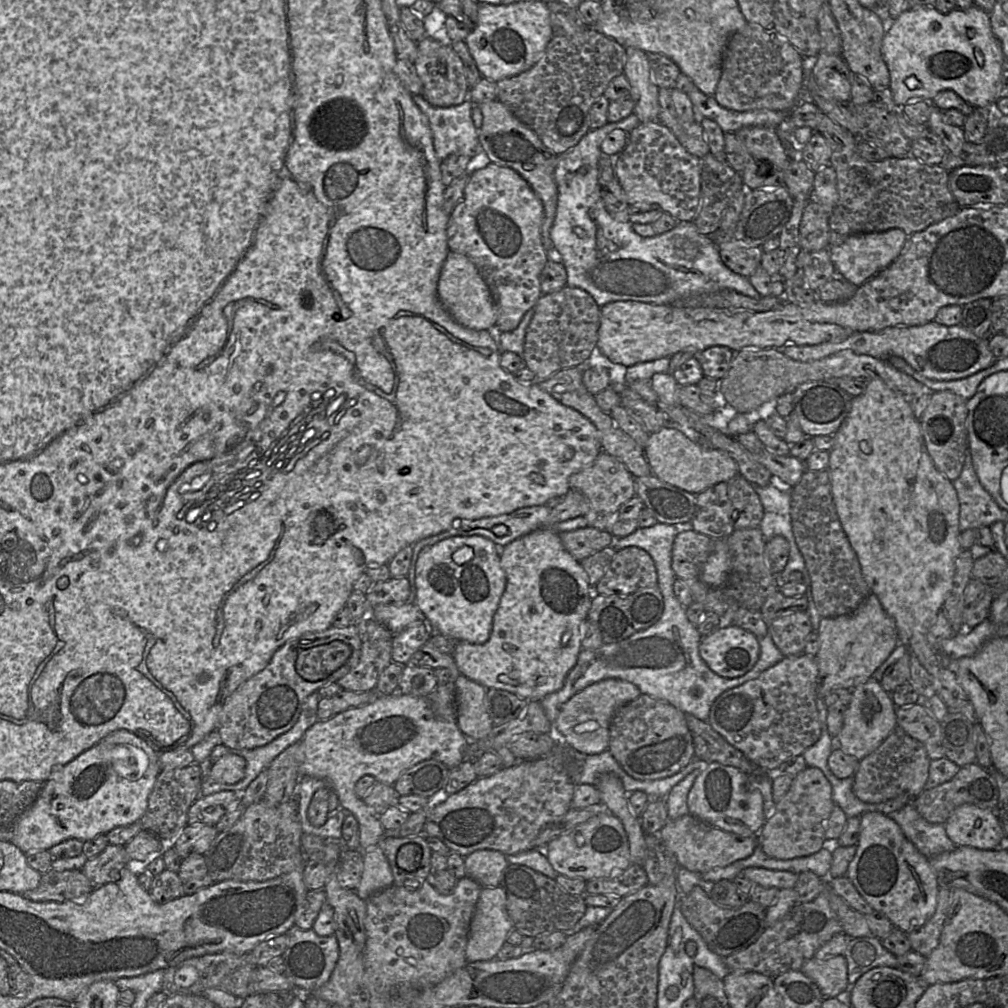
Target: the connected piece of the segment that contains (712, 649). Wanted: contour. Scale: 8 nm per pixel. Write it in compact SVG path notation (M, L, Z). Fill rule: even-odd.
M728 625L702 637L699 654L717 675L737 678L753 668L759 658L760 646L751 632Z

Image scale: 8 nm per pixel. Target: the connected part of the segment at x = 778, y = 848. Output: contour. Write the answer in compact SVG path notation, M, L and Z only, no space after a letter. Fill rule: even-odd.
M807 766L792 778L783 798L775 803L771 815L757 834L757 845L771 858L789 860L818 852L827 845L826 823L834 806L832 788L823 772Z

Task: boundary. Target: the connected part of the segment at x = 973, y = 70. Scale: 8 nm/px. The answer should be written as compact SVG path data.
M976 5L948 14L942 14L935 7L911 6L892 21L883 37L881 52L889 70L889 88L897 109L913 101L932 101L943 90L954 91L974 109L988 107L999 99L999 83L1007 63L1001 42L992 32L990 13Z

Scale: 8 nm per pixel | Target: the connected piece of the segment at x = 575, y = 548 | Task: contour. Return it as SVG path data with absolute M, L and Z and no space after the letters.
M589 526L560 532L559 536L565 549L577 561L582 561L606 547L613 546L615 539L607 531L600 531Z

